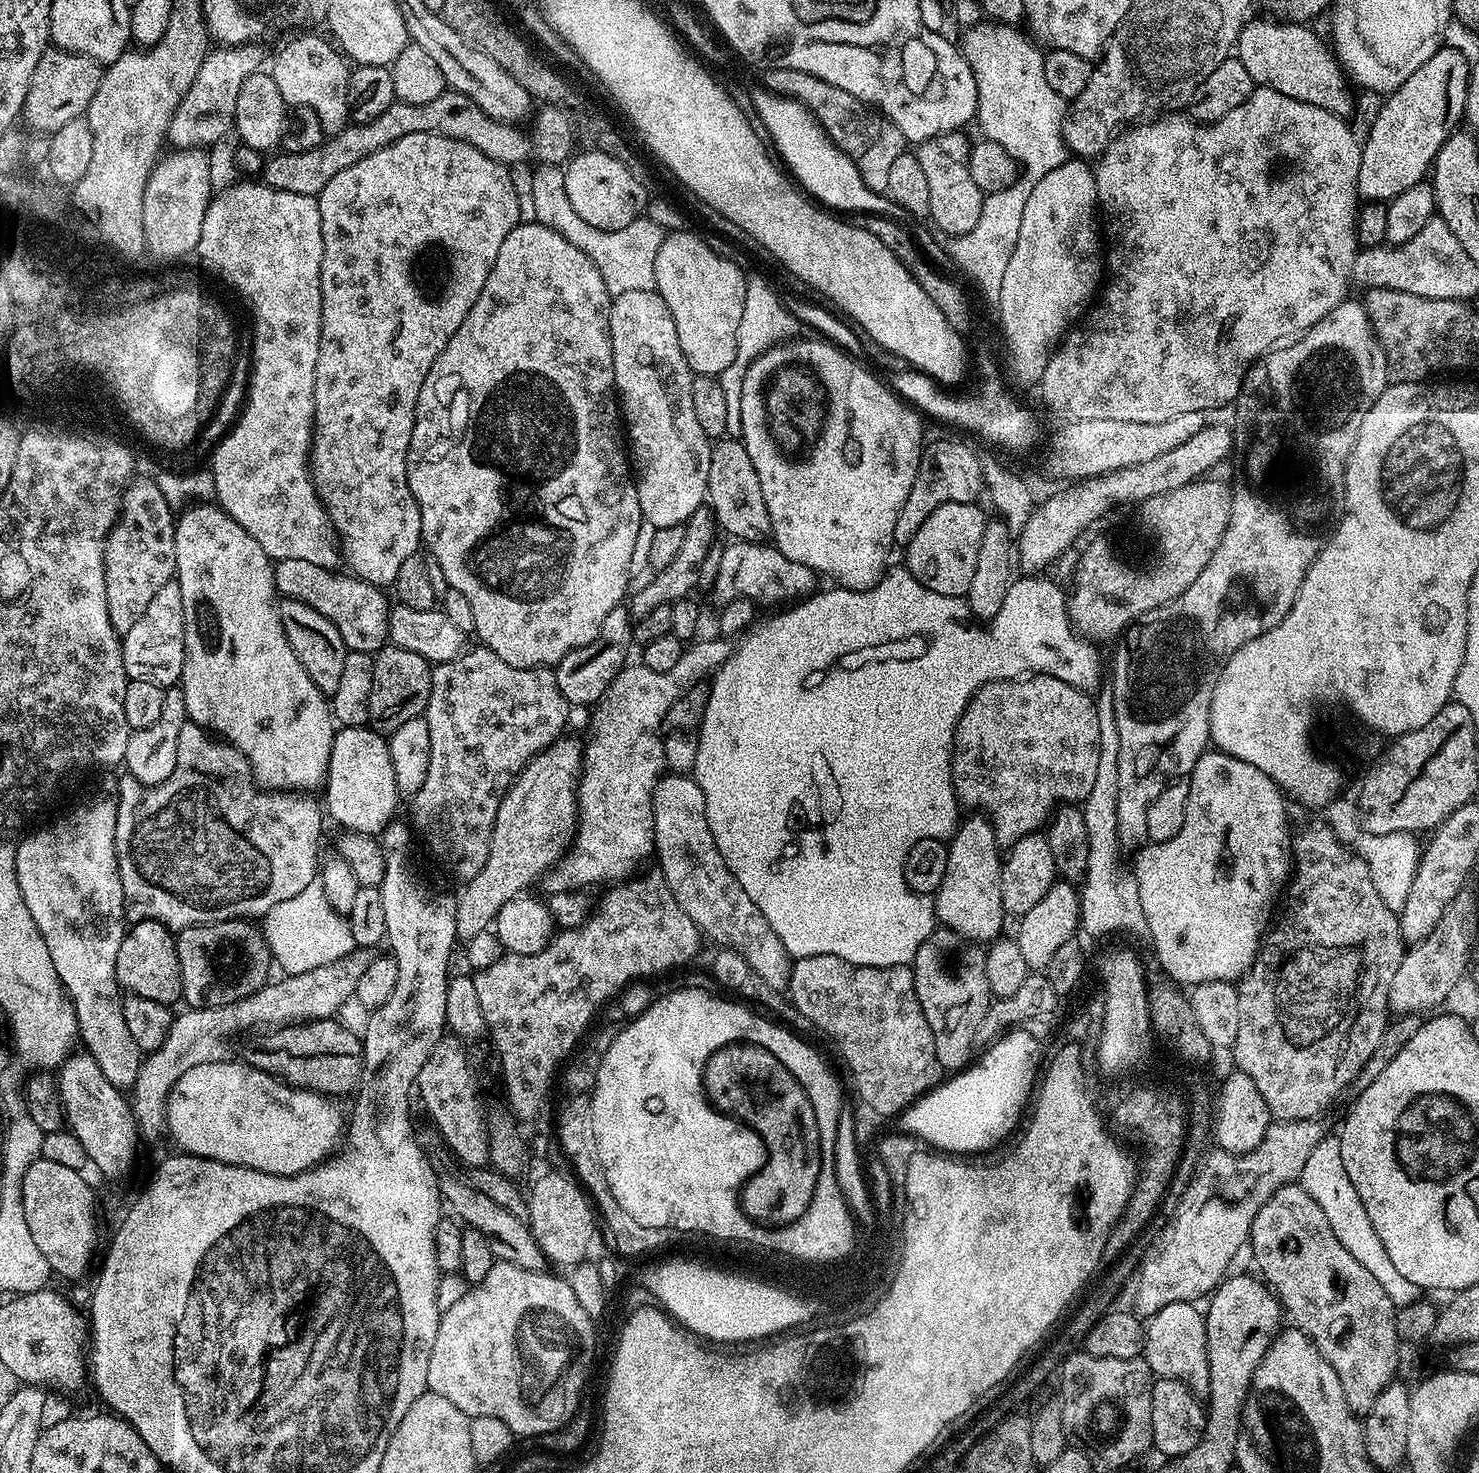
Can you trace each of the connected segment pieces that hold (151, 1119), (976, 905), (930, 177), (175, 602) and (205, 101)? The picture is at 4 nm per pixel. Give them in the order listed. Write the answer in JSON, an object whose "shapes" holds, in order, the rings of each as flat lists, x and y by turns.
{"shapes":[[[356,948,350,954,339,956,334,962,326,966,318,966,314,970,306,970,302,974,281,975,281,980,273,979,271,982,259,988,254,994,243,996,238,1002,226,1006,214,1006,213,1008,188,1008,184,1013,173,1019,170,1030,162,1046,157,1051,149,1053,142,1061,138,1078,135,1080,130,1094,132,1113,136,1116,136,1122,140,1129,140,1135,145,1141,156,1140,166,1132,166,1107,168,1096,173,1086,186,1074,188,1070,194,1070,194,1066,206,1066,228,1060,230,1054,236,1048,236,1039,252,1032,255,1028,260,1030,275,1030,289,1026,303,1026,310,1020,327,1020,337,1015,336,1011,347,1000,351,1001,356,995,358,978,370,966,373,953,366,948]],[[972,814,969,817,957,827,948,844,946,878,942,878,940,889,934,894,936,919,943,927,969,942,991,942,1003,933,1000,931,1006,921,1000,885,1002,852,991,824,983,815]],[[960,130,943,132,940,136,922,141,914,152,930,186,928,216,948,238,965,235,974,230,974,226,978,226,978,214,982,214,984,205,985,193,978,186,974,186,974,178,970,178,968,159,972,153,972,144,964,134]],[[174,578,166,582,154,594,150,606,130,626,130,630,122,637,124,649,124,673,129,680,138,682,154,682,161,686,172,686,184,674,184,611,182,610,182,590]],[[245,44,245,45,237,45,237,46,220,46,220,49,216,50,216,48,211,49,209,51,208,56,203,60,202,66,199,68,198,78,194,80,191,84,190,90,187,91,187,94,183,96,182,102,179,104,178,110,174,114,174,118,171,120,171,125,168,127,168,135,167,139,169,143,172,144,173,147,177,149,184,149,184,148,204,148,207,146,211,146,220,136,224,133,231,131,233,124,235,123,235,112,237,106,237,94,238,90,241,89,242,82,247,78,250,74,259,71,261,69,262,64,260,64,262,60,262,52,261,50,256,47,256,44]]]}

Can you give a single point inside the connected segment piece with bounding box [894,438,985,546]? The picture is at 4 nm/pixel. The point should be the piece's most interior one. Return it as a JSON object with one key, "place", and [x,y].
{"place":[949,471]}

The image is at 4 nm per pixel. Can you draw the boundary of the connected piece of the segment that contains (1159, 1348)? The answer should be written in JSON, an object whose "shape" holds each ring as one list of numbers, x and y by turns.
{"shape":[[1174,1302,1155,1312,1144,1330,1142,1358,1150,1366,1153,1377,1182,1382,1198,1398,1204,1398,1211,1390,1208,1325,1205,1313,1196,1308,1199,1307,1195,1303]]}

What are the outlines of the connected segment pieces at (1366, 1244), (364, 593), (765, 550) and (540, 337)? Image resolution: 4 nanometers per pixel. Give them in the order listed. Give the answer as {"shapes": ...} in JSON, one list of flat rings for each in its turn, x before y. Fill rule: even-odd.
{"shapes":[[[1328,1134,1318,1146,1310,1153,1310,1158,1306,1158,1306,1166,1302,1166,1302,1174,1298,1181,1300,1187,1322,1206,1322,1214,1326,1214,1326,1222,1334,1230,1338,1242,1382,1282,1386,1294,1392,1299,1392,1303,1399,1306,1401,1304,1412,1304,1415,1300,1421,1299,1422,1290,1414,1286,1414,1282,1409,1282,1402,1278,1402,1273,1394,1267,1394,1262,1390,1262,1390,1254,1386,1254,1386,1246,1382,1246,1382,1238,1374,1231,1374,1226,1370,1226,1370,1218,1366,1218,1366,1206,1362,1206,1362,1198,1358,1198,1358,1190,1354,1190,1354,1182,1350,1182,1350,1174,1346,1174,1346,1166,1342,1166,1342,1142,1339,1135]],[[286,558,279,561,274,568,276,574,276,591,289,600,301,600,306,606,314,606,318,614,330,618,342,634,344,647,350,652,377,653,389,643,388,614,390,603,383,596,377,585,359,580,357,576,345,574,340,570,314,566,303,558]],[[732,542,722,554,722,562,718,566,718,578,714,585,714,593,720,602,729,600,751,600,757,606,772,608,775,604,792,606,803,601,817,591,817,573,802,566,802,562,790,562,786,554,782,554,768,542]],[[535,222,517,224,514,230,510,230,510,234,506,234,506,239,502,242,502,247,499,248,498,258,494,258,494,266,486,278,486,286,482,286,482,294,478,294,474,306,466,314,462,326,458,326,458,330,452,335,452,339,449,340,448,345,440,352,440,357,434,362,428,377,424,379,424,385,416,403,416,425,412,428,412,437,408,447,408,485,412,491,412,497,418,502,420,521,422,522,420,534,423,547,432,551,433,557,431,556,431,559,434,564,434,559,436,559,437,565,435,564,435,567,438,572,438,567,440,567,440,572,444,575,444,584,464,594,467,601,470,602,476,628,474,636,480,639,477,641,494,654,498,654,498,658,502,658,502,662,510,662,510,666,515,668,555,666,560,663,562,658,566,658,566,654,570,654,570,650,578,650,582,646,594,642,594,638,598,638,598,630,602,630,602,622,606,622,606,614,610,614,610,610,621,607,623,600,620,599,623,598,624,591,628,588,628,571,633,571,634,568,632,562,634,544,637,541,642,517,638,494,636,493,636,481,630,471,630,456,626,451,625,437,622,435,622,420,618,415,614,358,612,357,612,343,608,333,608,312,612,308,612,302,613,297,609,296,606,290,606,282,602,282,602,274,598,270,598,266,594,266,594,262,590,262,590,258,586,258,586,254,582,254,582,250,578,250,578,246,570,246,570,242,566,242,566,238,562,238,562,234,558,234,541,224]]]}

